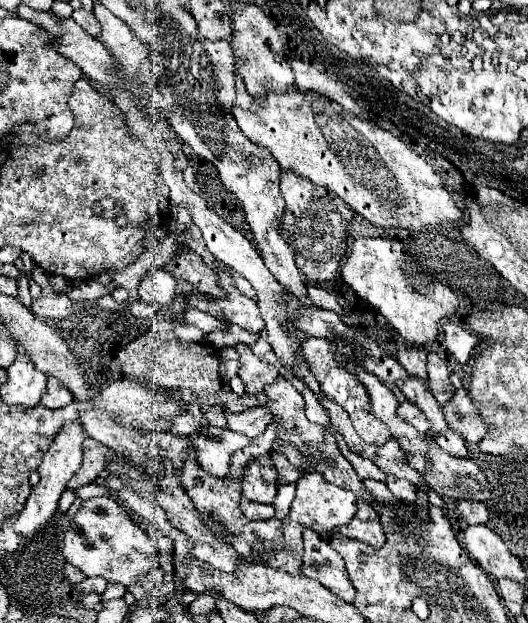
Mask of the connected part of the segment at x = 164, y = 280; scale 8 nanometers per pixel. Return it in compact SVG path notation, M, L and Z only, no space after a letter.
M155 269L157 275L143 277L139 285L139 299L145 303L157 303L157 305L169 305L175 299L175 279L167 269Z

